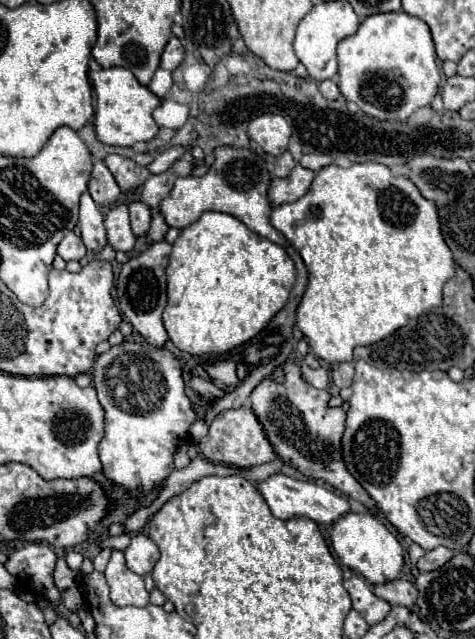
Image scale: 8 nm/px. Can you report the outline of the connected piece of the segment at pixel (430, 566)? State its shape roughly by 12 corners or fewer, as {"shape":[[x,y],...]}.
{"shape":[[439,546],[419,562],[419,572],[441,568],[453,558],[453,550]]}

